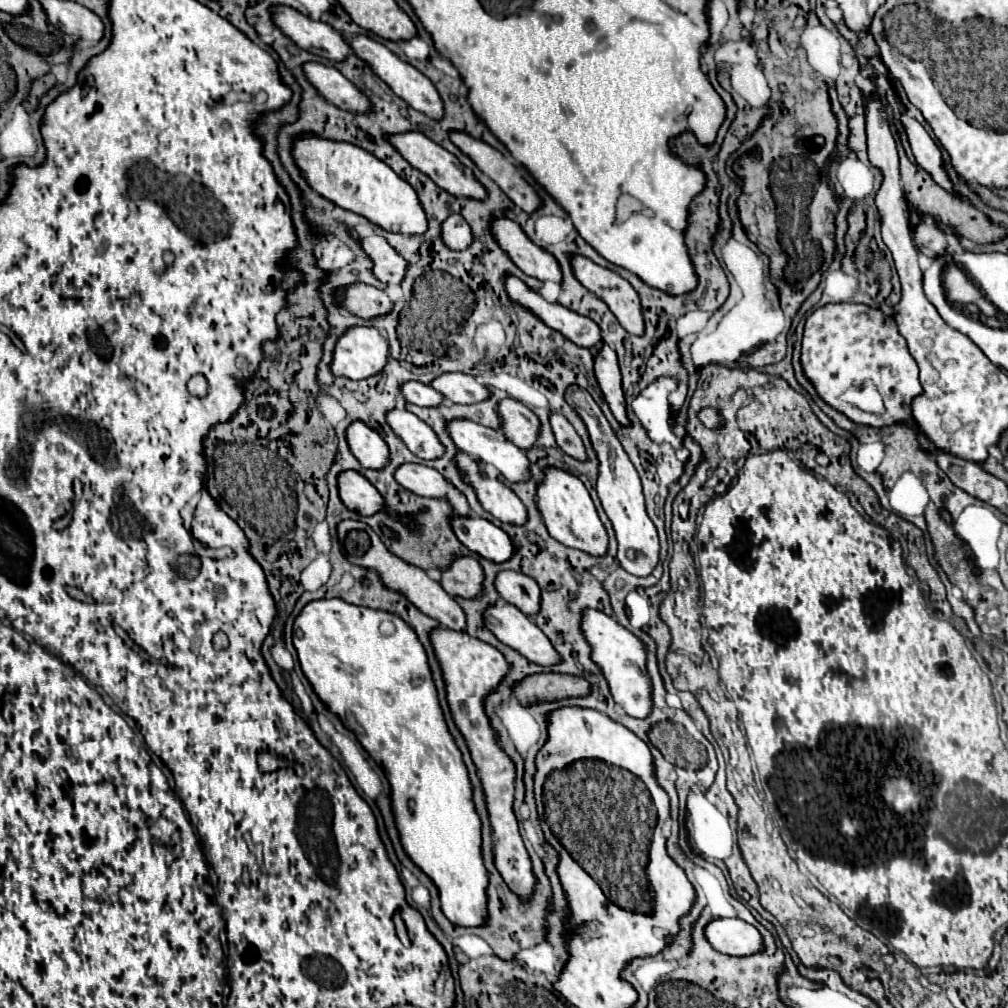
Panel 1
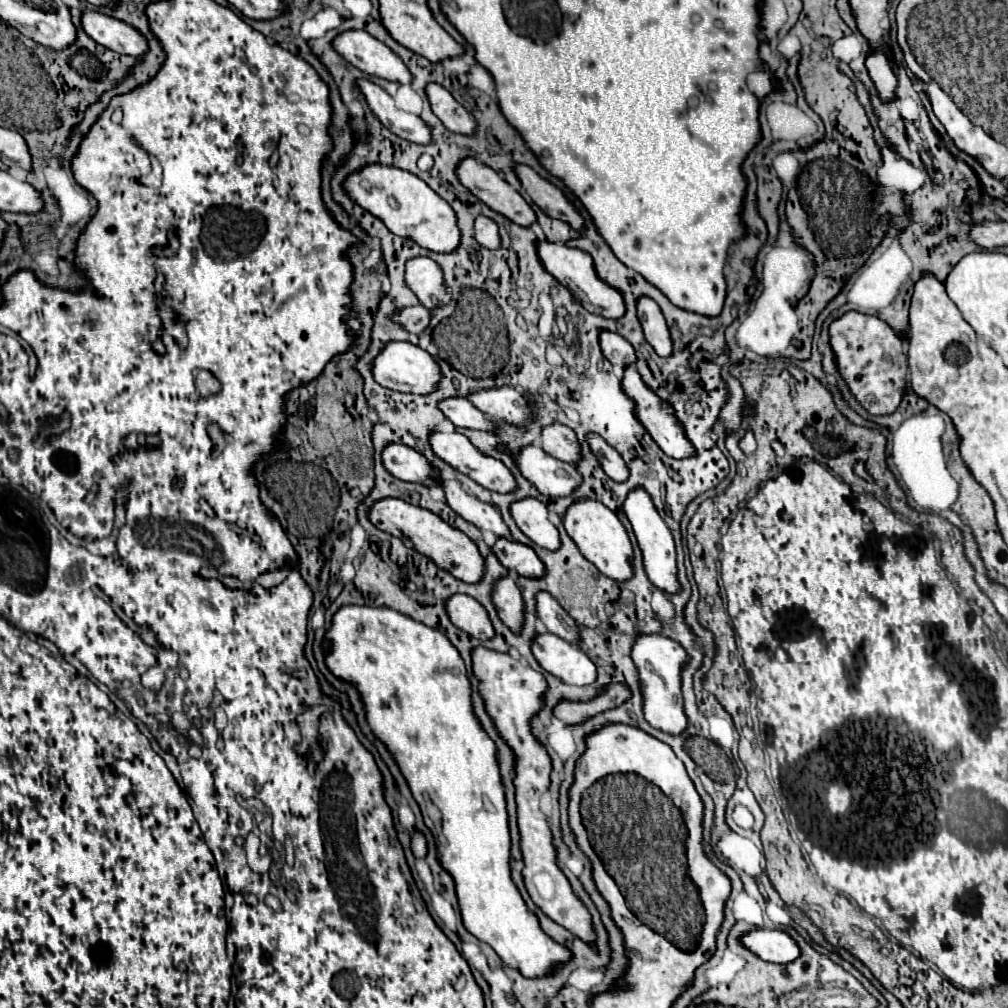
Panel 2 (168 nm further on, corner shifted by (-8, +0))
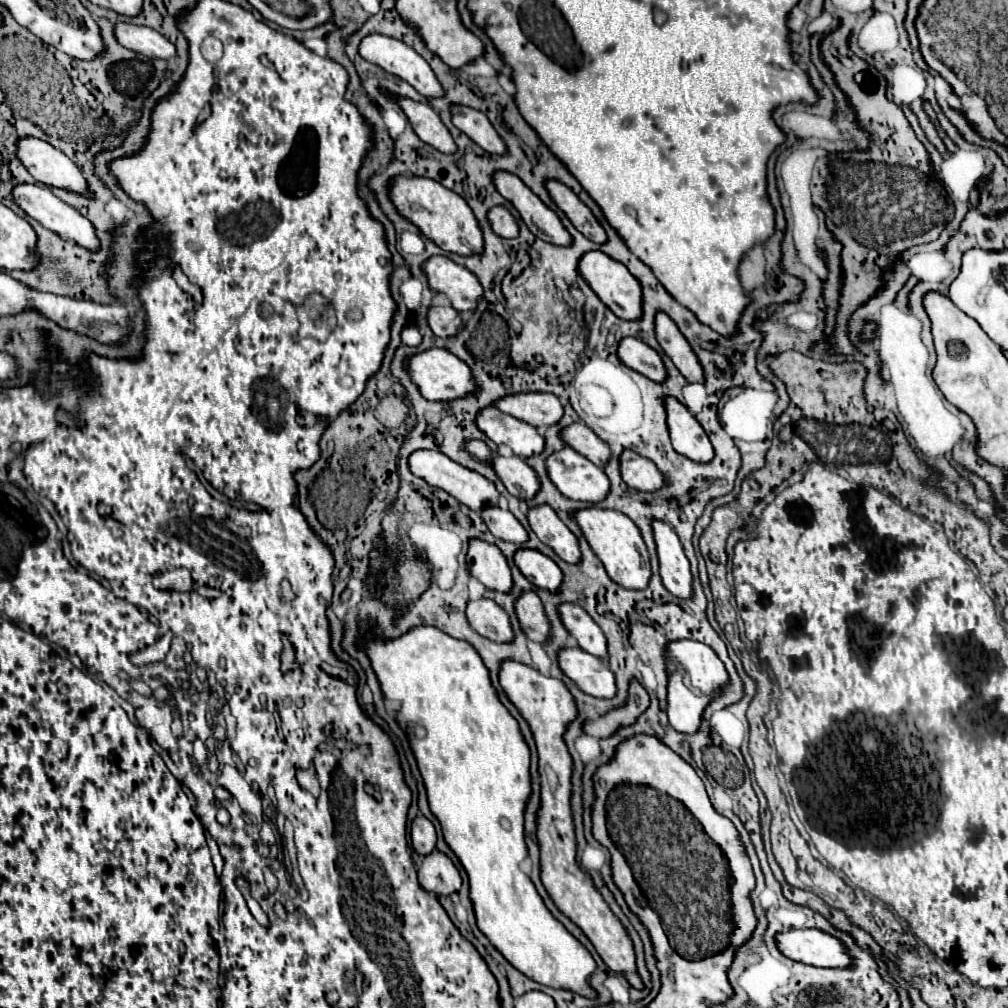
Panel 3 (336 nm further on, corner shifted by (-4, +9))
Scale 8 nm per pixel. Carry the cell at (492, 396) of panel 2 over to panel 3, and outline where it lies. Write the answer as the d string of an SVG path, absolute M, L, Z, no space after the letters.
M518 393L504 397L496 407L516 419L522 419L534 427L552 427L564 415L564 405L550 393Z

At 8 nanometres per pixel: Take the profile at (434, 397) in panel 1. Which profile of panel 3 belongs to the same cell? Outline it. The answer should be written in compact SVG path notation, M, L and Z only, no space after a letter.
M496 407L482 409L476 417L476 423L496 445L508 445L522 459L540 455L544 451L546 441L536 427L506 415Z

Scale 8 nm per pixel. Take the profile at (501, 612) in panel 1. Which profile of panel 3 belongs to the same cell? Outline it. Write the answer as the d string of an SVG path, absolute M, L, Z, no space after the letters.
M566 647L558 655L560 669L568 675L580 691L598 697L612 699L616 695L616 679L608 663L582 651L580 647Z

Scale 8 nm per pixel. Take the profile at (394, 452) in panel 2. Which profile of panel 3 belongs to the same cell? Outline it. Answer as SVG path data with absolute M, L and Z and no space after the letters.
M414 451L410 455L410 469L412 469L414 475L422 477L432 487L444 489L446 493L450 493L452 497L456 497L460 503L464 503L472 511L480 513L480 509L486 509L488 505L494 507L498 503L500 493L498 493L498 489L496 489L496 485L492 481L488 481L486 477L482 477L476 471L470 471L470 469L454 463L452 459L444 457L444 453L440 453L440 451Z

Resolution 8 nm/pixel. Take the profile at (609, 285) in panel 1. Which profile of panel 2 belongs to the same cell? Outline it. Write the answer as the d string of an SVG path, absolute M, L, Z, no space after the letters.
M640 296L636 302L636 316L642 324L646 342L660 356L668 356L672 352L672 340L670 340L666 320L664 320L660 308L656 306L656 302L652 302L652 298L648 298L648 296Z

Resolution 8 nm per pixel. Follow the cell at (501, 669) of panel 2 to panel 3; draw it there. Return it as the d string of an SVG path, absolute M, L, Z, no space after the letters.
M504 661L500 669L500 685L506 691L508 699L518 707L522 717L528 721L536 745L538 745L538 769L542 781L542 807L538 811L538 845L540 845L540 865L542 865L542 883L550 893L556 907L570 917L594 943L604 963L618 975L624 975L634 989L644 989L640 975L636 973L636 953L634 943L620 923L620 919L612 913L602 893L596 889L592 877L584 873L576 865L576 833L572 821L572 757L564 743L564 733L568 725L578 717L578 705L572 693L560 679L546 677L540 671L516 663Z

